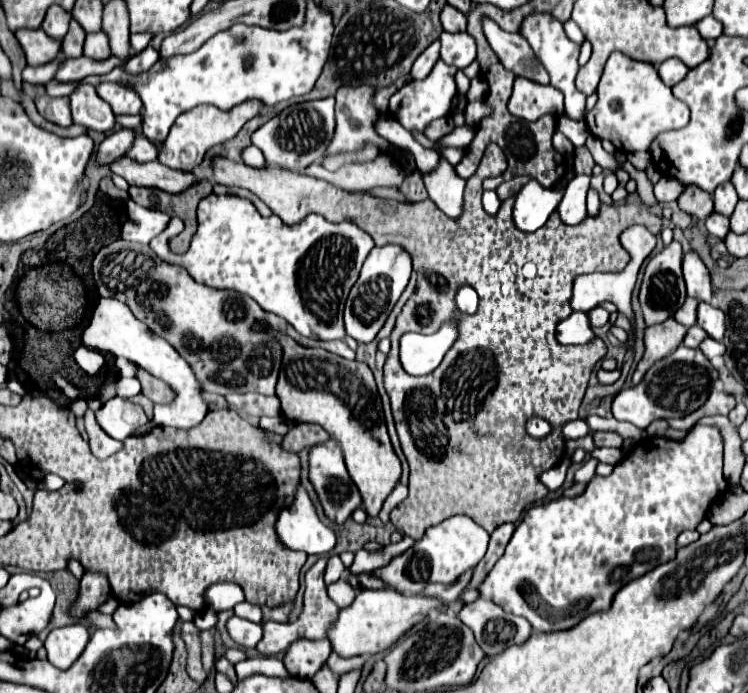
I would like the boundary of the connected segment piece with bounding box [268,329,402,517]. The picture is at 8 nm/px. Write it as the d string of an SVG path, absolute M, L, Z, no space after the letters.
M268 329L268 333L272 333L276 337L276 341L280 341L280 345L282 345L282 367L280 367L278 385L276 385L276 395L282 403L282 413L288 419L294 419L298 423L318 423L318 425L322 425L328 431L328 435L334 437L340 443L344 459L346 459L348 473L354 479L356 487L360 489L366 513L376 517L384 499L388 497L388 493L398 483L402 467L400 467L400 461L398 461L398 457L392 449L392 443L390 443L390 437L388 437L388 431L386 431L382 403L380 403L380 395L378 395L378 389L376 389L374 375L372 375L370 367L366 363L360 363L360 361L348 361L348 359L344 359L340 355L334 355L326 349L302 347L294 339L290 339L288 335L274 333L272 329Z

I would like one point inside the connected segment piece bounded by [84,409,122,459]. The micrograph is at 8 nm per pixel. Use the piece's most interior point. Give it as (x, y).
(102, 445)

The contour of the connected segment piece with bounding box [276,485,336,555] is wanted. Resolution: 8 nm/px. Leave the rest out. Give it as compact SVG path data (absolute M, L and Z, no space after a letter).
M298 485L296 497L288 509L280 511L276 521L276 535L288 549L304 553L328 553L336 545L332 529L328 529L316 515L306 491Z

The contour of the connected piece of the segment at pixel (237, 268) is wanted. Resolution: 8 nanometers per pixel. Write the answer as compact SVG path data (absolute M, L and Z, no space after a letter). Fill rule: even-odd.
M210 193L198 205L200 225L190 243L190 249L184 255L176 255L168 249L168 241L182 231L182 221L170 219L168 229L160 233L156 239L150 241L150 249L162 259L172 265L184 267L196 283L214 287L214 289L232 289L250 295L258 305L268 311L284 317L300 335L314 337L314 339L344 339L344 323L342 311L348 297L348 291L358 279L364 259L368 257L374 241L368 233L356 227L350 221L344 223L330 223L320 215L310 213L304 221L296 225L284 225L280 217L262 217L256 207L242 197L236 195L214 195Z

